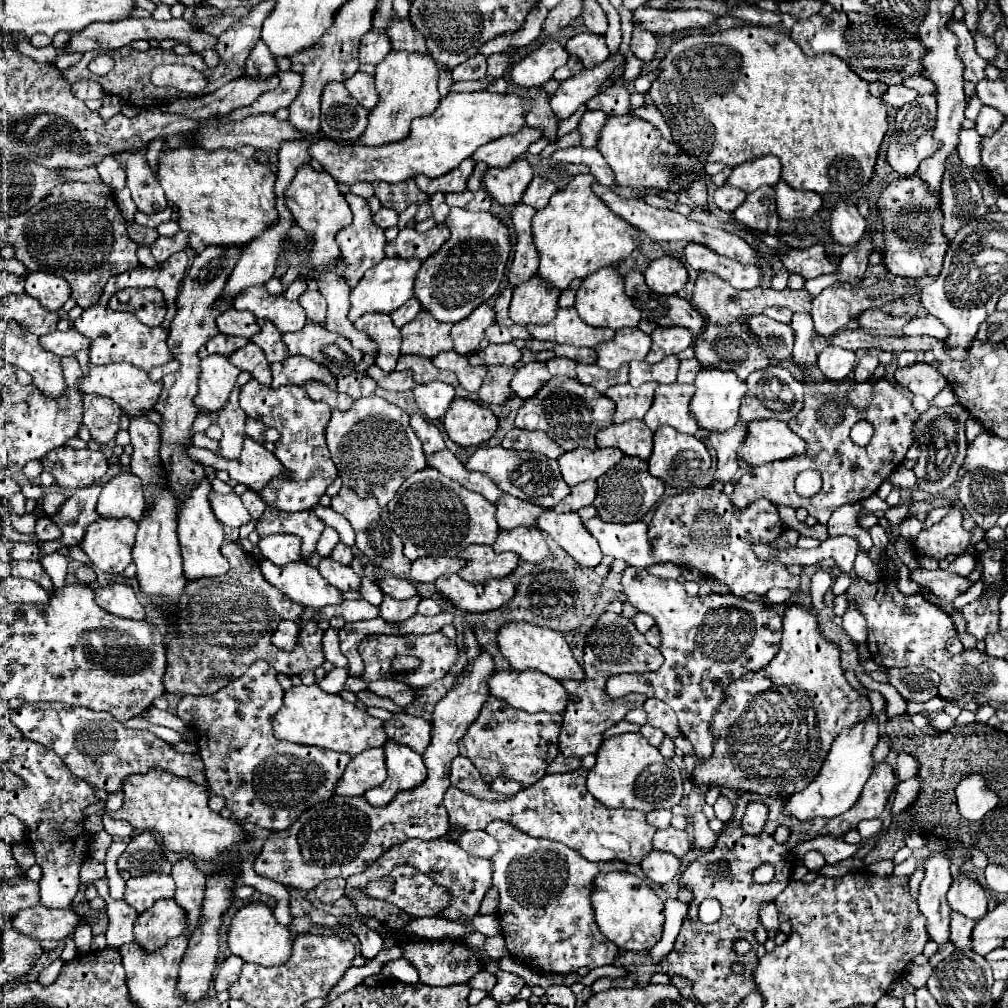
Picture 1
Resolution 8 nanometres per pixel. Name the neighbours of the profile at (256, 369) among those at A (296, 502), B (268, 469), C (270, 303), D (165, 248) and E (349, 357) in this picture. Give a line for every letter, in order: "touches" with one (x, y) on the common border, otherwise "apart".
A: touches (261, 382)
B: apart
C: apart
D: apart
E: apart

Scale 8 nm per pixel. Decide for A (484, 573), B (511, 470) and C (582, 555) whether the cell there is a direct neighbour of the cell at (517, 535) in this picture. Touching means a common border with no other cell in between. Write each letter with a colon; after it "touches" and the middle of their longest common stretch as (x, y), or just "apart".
A: touches (505, 551)
B: apart
C: touches (542, 533)

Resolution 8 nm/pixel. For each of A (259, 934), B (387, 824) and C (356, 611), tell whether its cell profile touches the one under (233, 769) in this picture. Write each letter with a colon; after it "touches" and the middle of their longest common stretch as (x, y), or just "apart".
A: apart
B: touches (303, 812)
C: touches (232, 680)

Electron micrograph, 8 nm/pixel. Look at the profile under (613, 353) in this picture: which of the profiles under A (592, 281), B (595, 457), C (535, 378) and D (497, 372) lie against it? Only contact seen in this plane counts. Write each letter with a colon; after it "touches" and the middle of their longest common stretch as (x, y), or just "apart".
A: touches (626, 327)
B: apart
C: apart
D: apart

